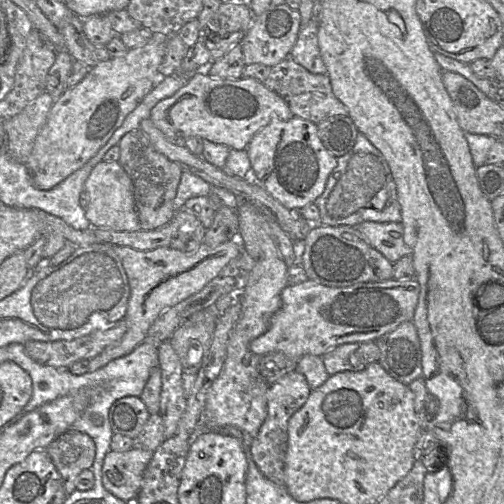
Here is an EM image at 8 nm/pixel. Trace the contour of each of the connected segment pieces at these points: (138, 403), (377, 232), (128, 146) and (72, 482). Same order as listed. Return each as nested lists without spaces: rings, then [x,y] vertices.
[[[126,396],[115,401],[109,410],[113,434],[134,439],[142,430],[150,414],[140,397]]]
[[[365,221],[352,227],[357,227],[366,242],[392,263],[412,254],[404,242],[401,222]]]
[[[140,129],[126,133],[117,145],[120,148],[118,162],[133,182],[141,230],[153,230],[168,224],[174,215],[173,203],[183,172],[182,167],[157,151]]]
[[[69,430],[45,449],[62,478],[66,495],[76,490],[76,479],[86,469],[91,469],[95,458],[95,443],[85,433]]]

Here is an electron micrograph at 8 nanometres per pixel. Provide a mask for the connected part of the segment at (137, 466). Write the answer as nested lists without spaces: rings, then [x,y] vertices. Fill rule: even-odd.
[[[132,447],[125,452],[109,450],[102,465],[103,487],[113,496],[132,503],[141,488],[144,471],[153,452]]]

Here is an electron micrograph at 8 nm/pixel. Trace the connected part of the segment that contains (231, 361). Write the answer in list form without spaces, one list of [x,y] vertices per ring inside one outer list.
[[[248,201],[239,203],[237,214],[239,231],[234,237],[243,238],[243,247],[254,259],[255,264],[244,289],[239,293],[241,315],[230,333],[223,368],[208,391],[198,429],[211,431],[224,426],[234,426],[253,438],[267,416],[266,396],[270,385],[258,370],[262,356],[253,353],[249,345],[269,329],[273,315],[281,307],[281,292],[289,285],[288,266],[272,238],[262,227],[264,215]]]

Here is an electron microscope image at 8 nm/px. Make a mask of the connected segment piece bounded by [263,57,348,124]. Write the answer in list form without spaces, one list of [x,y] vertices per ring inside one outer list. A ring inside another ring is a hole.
[[[290,57],[271,67],[263,84],[286,101],[294,116],[315,124],[332,116],[348,116],[348,109],[333,93],[328,74],[313,74]]]

